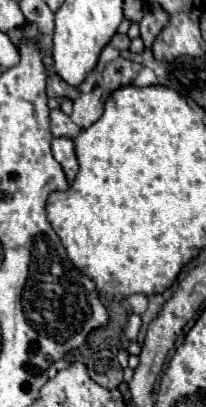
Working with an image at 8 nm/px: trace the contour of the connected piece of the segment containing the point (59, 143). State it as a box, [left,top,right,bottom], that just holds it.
[51,137,79,183]

